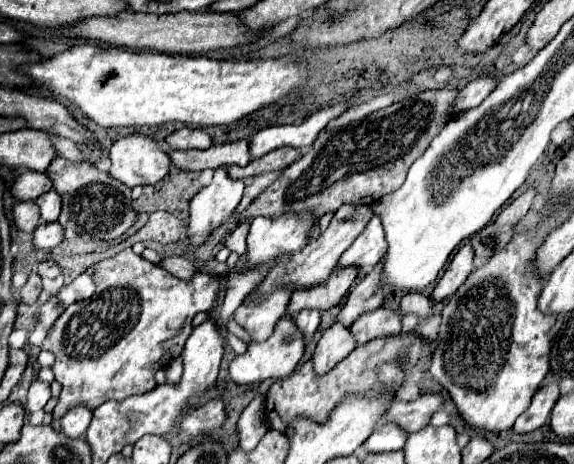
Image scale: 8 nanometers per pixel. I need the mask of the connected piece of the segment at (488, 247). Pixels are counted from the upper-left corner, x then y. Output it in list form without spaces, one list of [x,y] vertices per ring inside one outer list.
[[[528,189],[524,195],[516,197],[508,207],[504,207],[492,223],[488,223],[482,231],[478,231],[476,235],[470,237],[470,245],[476,253],[476,257],[480,257],[480,259],[490,257],[492,253],[504,249],[510,243],[514,225],[528,213],[528,209],[532,207],[534,195],[536,195],[536,191]]]

